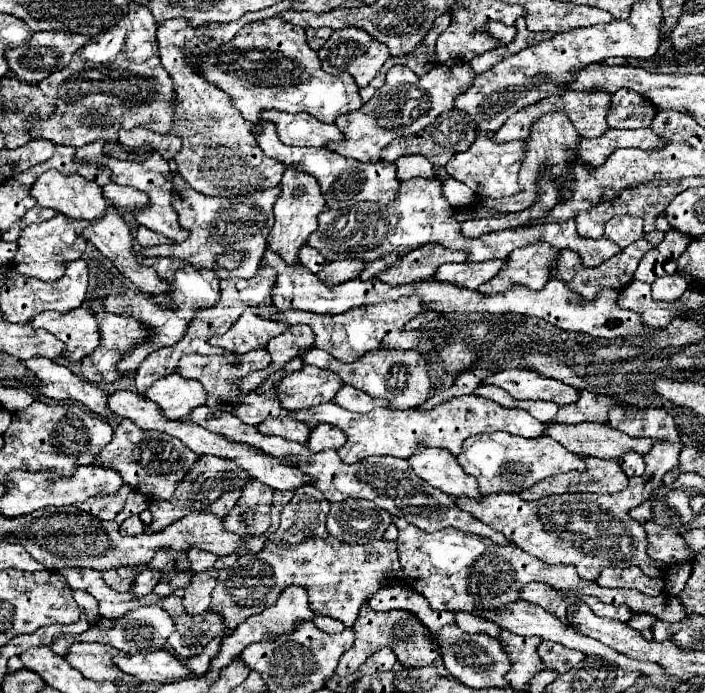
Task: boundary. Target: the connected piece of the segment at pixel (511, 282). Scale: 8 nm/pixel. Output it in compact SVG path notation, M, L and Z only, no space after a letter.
M536 243L532 247L516 249L510 253L508 261L504 263L502 271L496 275L496 279L484 283L478 287L478 293L482 295L494 295L504 293L512 289L514 285L522 285L528 289L542 289L548 281L548 271L552 261L556 259L556 251L552 247Z

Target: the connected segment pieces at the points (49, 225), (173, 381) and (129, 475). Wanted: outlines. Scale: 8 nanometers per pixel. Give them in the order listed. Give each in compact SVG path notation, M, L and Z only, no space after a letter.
M58 213L50 221L26 225L22 229L20 237L16 239L18 251L16 251L14 261L12 261L16 265L16 271L26 275L26 277L40 279L40 281L60 279L60 275L64 273L64 263L82 257L82 253L86 249L86 239L80 235L80 231L93 224L94 222L84 220L70 220L66 215Z
M176 373L154 381L146 393L146 399L154 401L166 419L186 417L194 407L206 403L206 391L196 381L188 381Z
M122 419L108 447L104 447L104 451L100 451L100 455L96 457L96 465L120 471L120 477L136 491L144 493L152 501L164 501L174 495L176 485L198 459L200 455L190 451L180 439L158 431L144 431L136 427L130 419Z

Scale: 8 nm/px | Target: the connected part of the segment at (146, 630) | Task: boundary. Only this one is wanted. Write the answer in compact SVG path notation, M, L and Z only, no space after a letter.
M148 605L148 607L136 607L136 609L130 609L124 617L120 619L108 619L108 617L102 617L98 623L92 623L88 627L88 631L80 633L80 635L64 635L64 637L56 637L52 643L50 643L50 649L60 655L60 657L66 657L68 655L68 649L72 643L108 643L124 653L144 653L144 651L156 651L156 649L164 649L166 647L166 641L168 637L176 631L176 625L172 621L172 617L158 605Z

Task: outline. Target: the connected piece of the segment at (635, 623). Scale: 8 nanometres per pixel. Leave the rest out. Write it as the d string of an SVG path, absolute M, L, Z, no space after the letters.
M640 613L640 615L632 615L632 619L630 619L628 623L630 623L630 627L638 629L646 639L652 639L652 623L654 623L654 621L656 621L654 615L644 615L644 613Z

